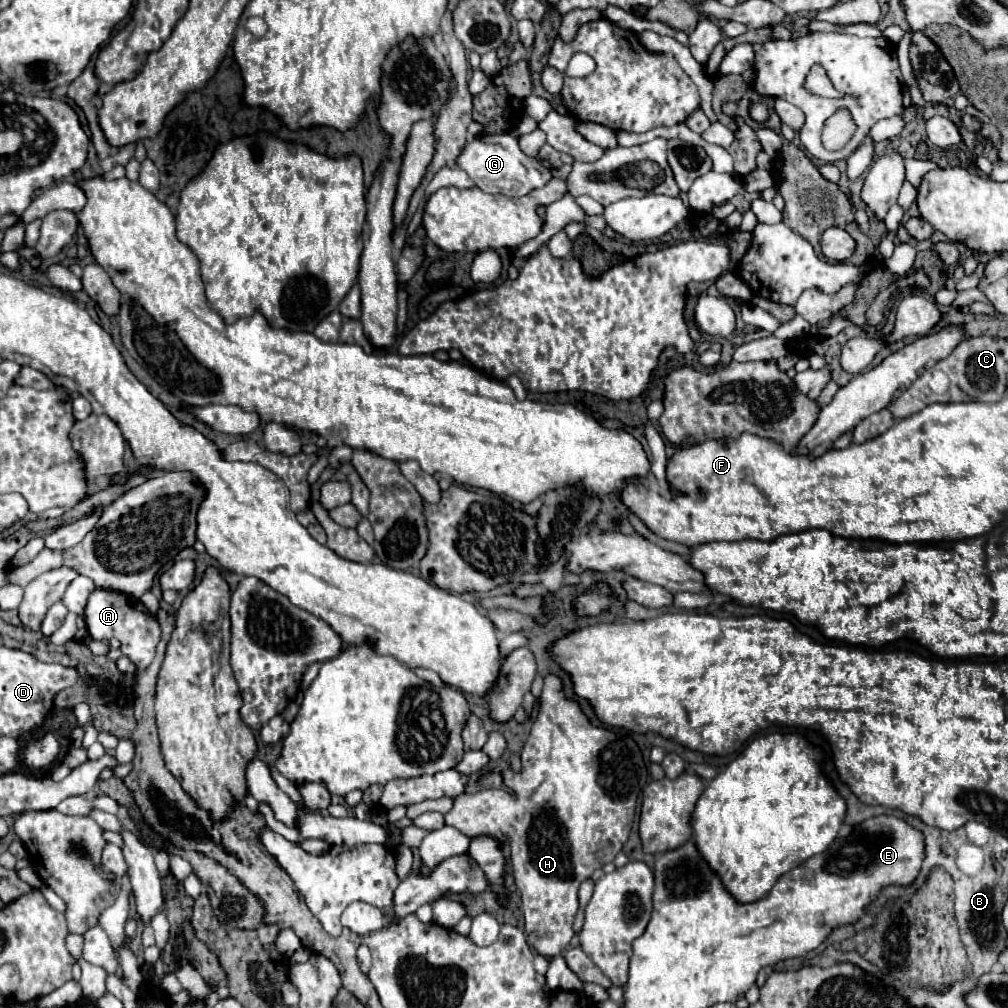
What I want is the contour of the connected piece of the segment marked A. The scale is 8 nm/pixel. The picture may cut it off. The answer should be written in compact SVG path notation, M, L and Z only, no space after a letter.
M95 589L85 607L85 623L89 635L97 641L109 641L111 637L117 637L121 641L121 653L129 657L137 669L145 669L153 661L155 647L161 637L161 629L155 617L139 603L139 599L131 597L129 603L129 597L123 593Z

